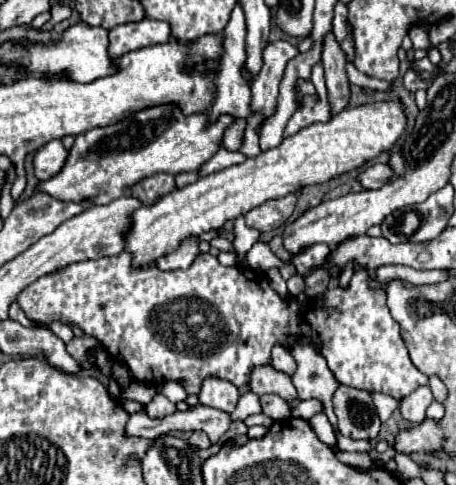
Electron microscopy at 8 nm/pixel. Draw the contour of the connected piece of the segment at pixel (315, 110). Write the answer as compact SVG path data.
M316 63L312 67L310 83L314 85L316 95L304 95L302 97L302 101L300 101L300 105L296 109L296 115L290 117L290 121L288 121L288 125L284 129L286 137L298 133L302 127L308 127L312 123L332 119L332 107L330 107L330 101L328 101L328 89L326 89L326 81L324 81L322 63Z

